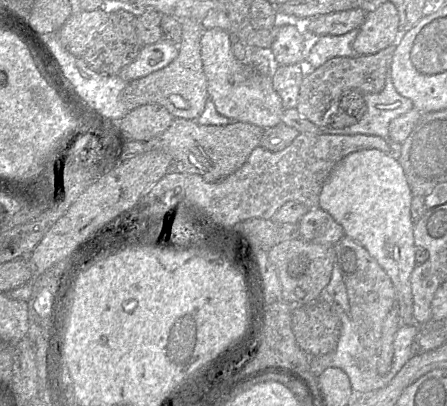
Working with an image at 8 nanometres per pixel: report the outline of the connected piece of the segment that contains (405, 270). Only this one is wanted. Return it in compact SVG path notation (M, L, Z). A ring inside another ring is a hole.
M365 149L350 153L341 159L325 180L318 207L328 212L339 223L344 234L363 246L390 277L396 293L396 304L401 325L416 325L413 314L413 296L410 277L416 267L414 222L411 218L413 195L399 161L377 149Z

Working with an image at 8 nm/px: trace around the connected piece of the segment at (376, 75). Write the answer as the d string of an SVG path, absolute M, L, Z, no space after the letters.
M396 42L372 55L334 57L328 60L303 78L296 110L316 126L329 127L330 119L336 113L340 99L346 91L360 90L363 93L379 93L384 89L387 72L391 74L395 50Z

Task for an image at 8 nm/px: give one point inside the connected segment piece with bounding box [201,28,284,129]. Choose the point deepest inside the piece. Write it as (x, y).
(238, 91)

